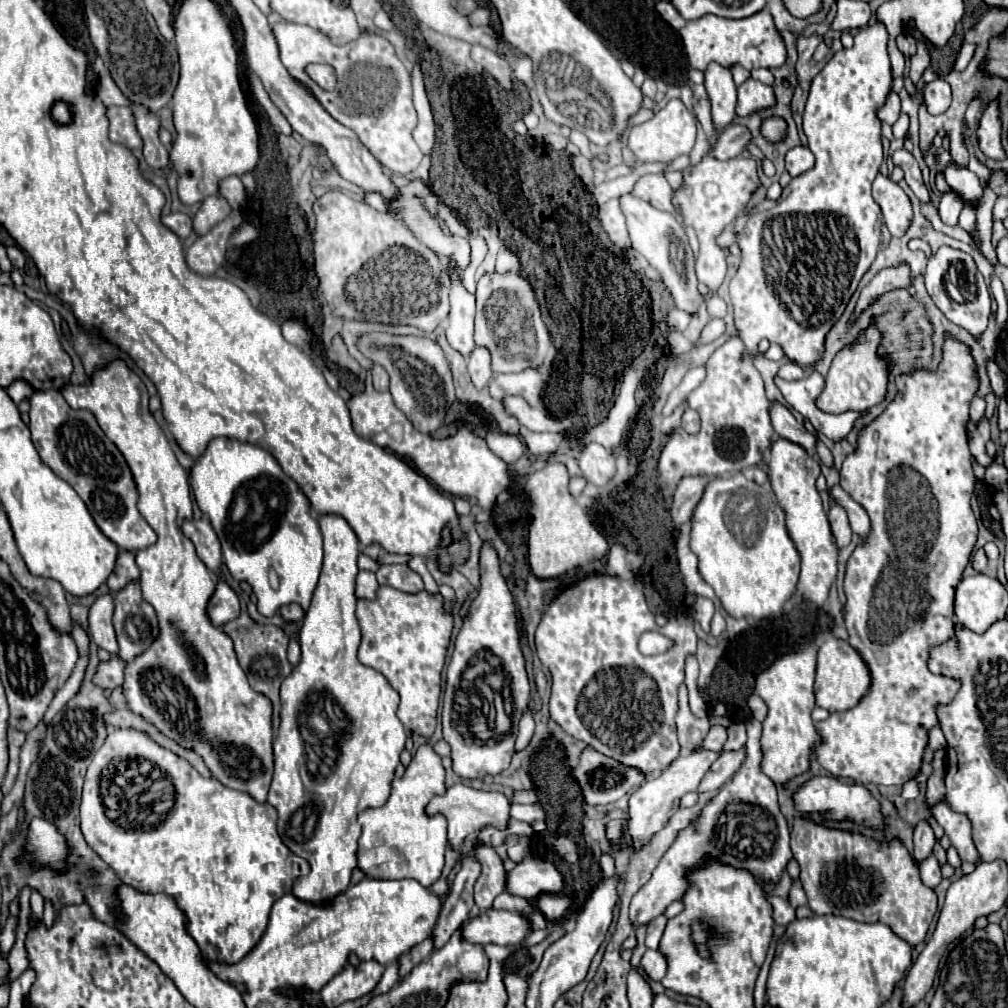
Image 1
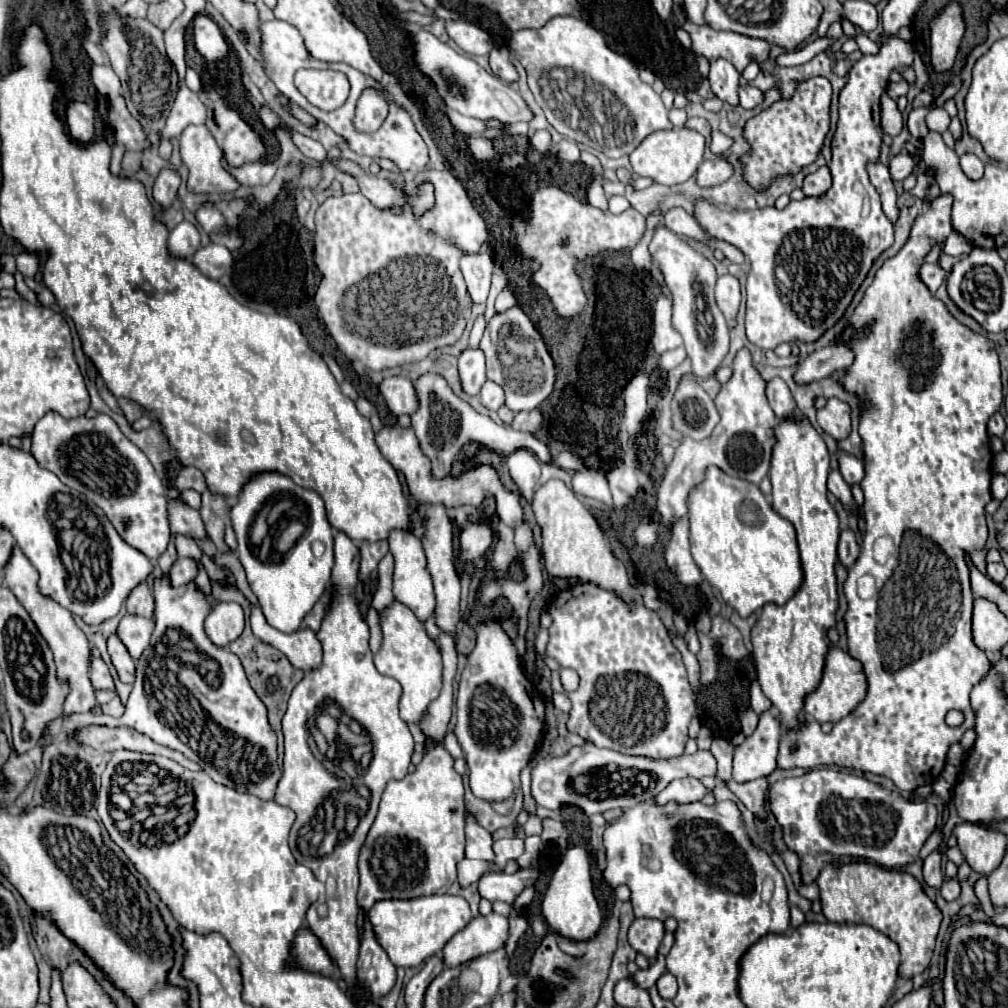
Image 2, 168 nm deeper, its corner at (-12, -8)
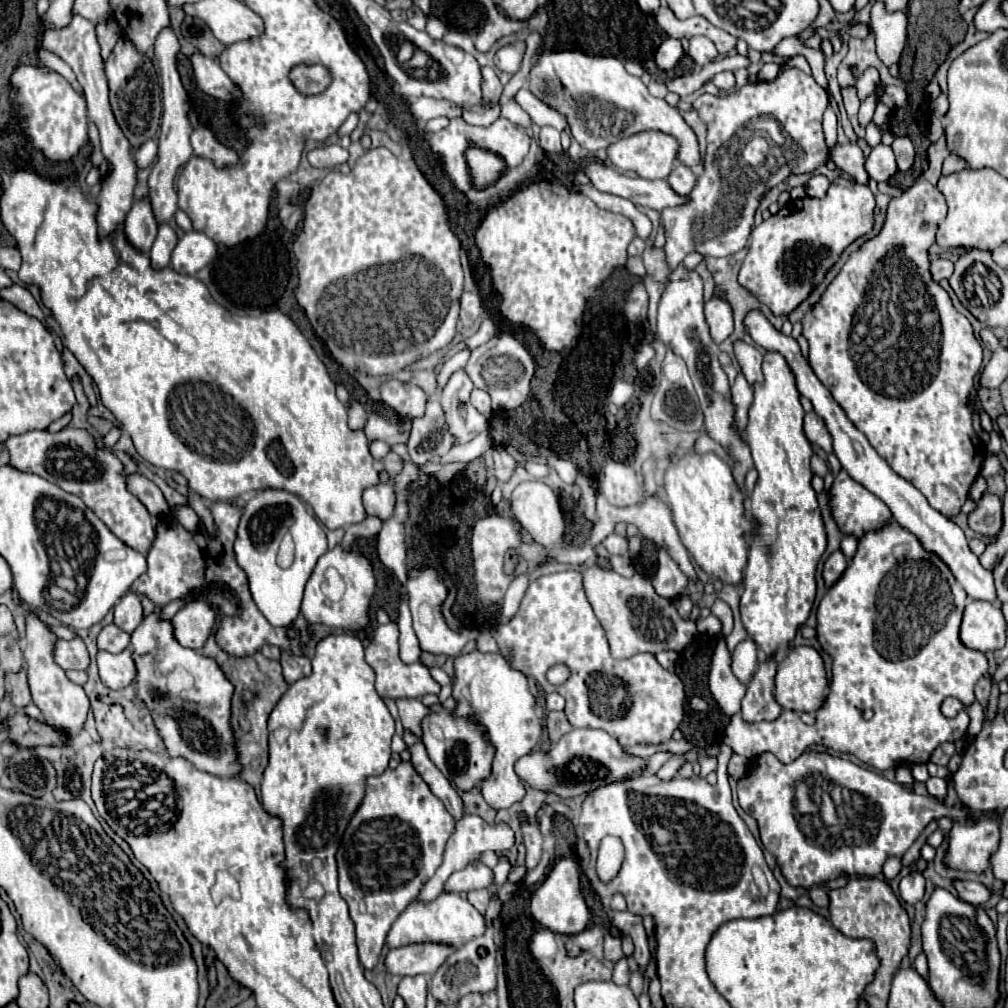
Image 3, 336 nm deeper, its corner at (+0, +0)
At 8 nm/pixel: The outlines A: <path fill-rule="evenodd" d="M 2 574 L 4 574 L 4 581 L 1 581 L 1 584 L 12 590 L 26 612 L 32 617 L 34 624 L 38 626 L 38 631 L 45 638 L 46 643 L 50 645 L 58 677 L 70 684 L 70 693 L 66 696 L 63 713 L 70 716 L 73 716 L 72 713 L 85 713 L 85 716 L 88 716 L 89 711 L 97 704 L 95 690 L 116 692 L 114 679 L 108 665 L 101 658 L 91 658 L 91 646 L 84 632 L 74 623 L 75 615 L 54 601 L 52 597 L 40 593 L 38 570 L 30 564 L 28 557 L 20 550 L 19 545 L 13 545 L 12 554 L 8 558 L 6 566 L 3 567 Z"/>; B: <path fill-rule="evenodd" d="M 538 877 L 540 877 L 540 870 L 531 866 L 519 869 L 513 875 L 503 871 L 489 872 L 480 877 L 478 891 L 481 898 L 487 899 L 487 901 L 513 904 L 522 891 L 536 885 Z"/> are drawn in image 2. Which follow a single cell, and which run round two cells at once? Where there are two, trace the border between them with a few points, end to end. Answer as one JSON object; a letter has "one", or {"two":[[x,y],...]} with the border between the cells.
{"A":{"two":[[91,658],[88,667],[88,677],[95,689]]},"B":"one"}

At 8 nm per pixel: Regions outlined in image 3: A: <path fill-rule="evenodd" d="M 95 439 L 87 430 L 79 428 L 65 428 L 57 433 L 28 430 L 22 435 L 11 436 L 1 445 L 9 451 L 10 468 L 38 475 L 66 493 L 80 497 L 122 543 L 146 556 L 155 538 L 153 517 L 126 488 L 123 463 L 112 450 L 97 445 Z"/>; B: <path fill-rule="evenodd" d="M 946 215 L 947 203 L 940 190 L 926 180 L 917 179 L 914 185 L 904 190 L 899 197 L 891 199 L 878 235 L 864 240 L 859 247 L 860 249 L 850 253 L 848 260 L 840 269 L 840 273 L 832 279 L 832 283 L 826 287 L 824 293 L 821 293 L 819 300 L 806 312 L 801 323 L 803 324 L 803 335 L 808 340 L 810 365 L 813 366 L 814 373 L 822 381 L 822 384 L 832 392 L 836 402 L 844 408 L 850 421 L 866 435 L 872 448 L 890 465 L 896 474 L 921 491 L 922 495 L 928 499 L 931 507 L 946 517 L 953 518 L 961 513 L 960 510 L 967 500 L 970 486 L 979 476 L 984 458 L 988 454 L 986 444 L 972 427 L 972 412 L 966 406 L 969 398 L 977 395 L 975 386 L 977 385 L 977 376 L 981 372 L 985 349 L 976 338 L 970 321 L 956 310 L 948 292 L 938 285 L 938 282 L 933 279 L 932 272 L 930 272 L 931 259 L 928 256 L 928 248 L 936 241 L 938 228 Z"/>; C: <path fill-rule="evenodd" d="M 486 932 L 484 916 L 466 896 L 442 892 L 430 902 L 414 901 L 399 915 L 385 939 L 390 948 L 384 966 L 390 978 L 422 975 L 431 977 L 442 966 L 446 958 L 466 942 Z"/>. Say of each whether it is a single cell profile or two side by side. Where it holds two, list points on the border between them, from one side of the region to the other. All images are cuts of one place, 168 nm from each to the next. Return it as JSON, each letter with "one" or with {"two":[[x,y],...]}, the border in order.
{"A":"one","B":"one","C":{"two":[[390,948],[419,942],[436,942],[454,948]]}}

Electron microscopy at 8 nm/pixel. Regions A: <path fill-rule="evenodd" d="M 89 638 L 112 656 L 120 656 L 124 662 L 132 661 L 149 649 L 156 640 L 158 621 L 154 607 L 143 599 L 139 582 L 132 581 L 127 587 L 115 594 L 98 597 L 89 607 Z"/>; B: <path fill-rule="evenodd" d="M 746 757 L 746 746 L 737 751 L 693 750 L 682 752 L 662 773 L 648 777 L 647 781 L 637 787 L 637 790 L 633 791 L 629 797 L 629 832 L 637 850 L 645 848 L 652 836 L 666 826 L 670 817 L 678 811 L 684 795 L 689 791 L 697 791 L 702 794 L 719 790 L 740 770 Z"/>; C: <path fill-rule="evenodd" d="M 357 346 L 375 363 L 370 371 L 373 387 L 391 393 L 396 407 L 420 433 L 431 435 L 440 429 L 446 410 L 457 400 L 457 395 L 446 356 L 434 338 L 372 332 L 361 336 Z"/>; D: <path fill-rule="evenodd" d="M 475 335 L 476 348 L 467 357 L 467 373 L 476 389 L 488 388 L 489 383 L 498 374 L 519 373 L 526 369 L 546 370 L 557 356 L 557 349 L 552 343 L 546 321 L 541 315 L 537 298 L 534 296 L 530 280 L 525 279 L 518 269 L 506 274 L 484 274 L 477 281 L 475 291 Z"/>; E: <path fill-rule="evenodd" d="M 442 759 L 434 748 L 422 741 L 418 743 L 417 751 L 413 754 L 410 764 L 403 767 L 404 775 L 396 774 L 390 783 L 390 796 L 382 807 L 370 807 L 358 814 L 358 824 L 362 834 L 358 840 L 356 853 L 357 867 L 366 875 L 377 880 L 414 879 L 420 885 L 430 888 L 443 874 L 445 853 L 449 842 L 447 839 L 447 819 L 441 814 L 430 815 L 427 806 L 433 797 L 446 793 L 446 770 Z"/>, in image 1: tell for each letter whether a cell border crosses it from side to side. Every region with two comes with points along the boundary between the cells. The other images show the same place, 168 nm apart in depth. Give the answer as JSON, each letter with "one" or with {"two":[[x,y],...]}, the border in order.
{"A":{"two":[[113,594],[111,621],[118,642],[119,655]]},"B":{"two":[[719,752],[701,778],[697,790]]},"C":{"two":[[375,364],[379,364],[387,373],[389,377],[389,391]]},"D":{"two":[[477,346],[483,346],[488,351],[490,368],[495,375]]},"E":"one"}

